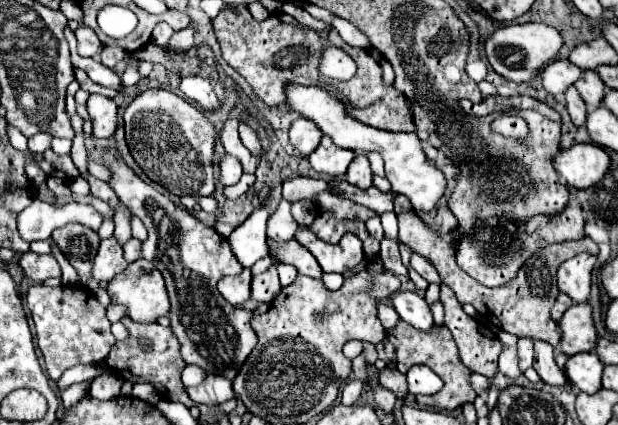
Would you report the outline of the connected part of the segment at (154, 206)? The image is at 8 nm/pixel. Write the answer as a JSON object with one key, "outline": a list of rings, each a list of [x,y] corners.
{"outline":[[[115,151],[103,155],[103,165],[113,173],[109,187],[149,231],[147,241],[143,241],[141,257],[153,261],[165,277],[171,299],[169,319],[171,329],[181,343],[181,357],[185,363],[197,365],[207,373],[235,379],[237,371],[257,345],[257,335],[251,327],[253,311],[229,305],[217,291],[217,281],[223,275],[237,275],[243,270],[227,239],[185,209],[179,209],[169,197],[143,183],[125,161],[117,159]]]}

